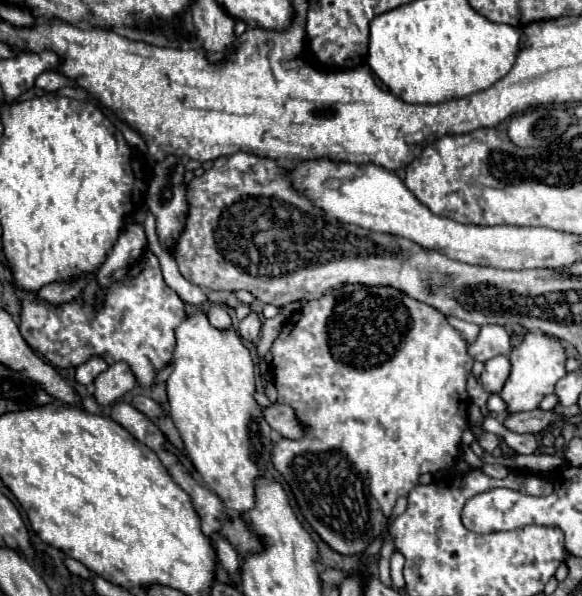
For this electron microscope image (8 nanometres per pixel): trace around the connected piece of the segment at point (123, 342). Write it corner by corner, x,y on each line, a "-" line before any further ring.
147,248
143,258
131,268
129,278
105,292
105,302
97,312
93,310
95,292
97,284
91,280
83,290
81,302
75,300
65,306
37,302
35,294
27,294
21,304
19,324
23,338
55,368
79,366
95,354
105,358
107,364
127,362
139,386
155,386
157,372
173,358
175,330
187,318
183,300
163,280
159,258

